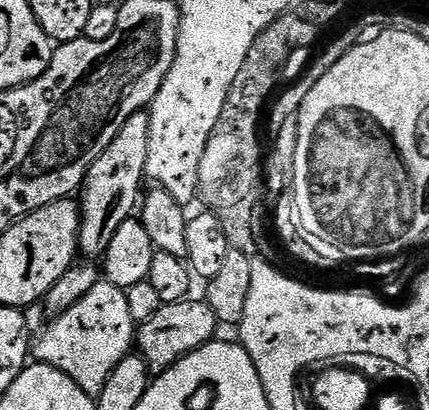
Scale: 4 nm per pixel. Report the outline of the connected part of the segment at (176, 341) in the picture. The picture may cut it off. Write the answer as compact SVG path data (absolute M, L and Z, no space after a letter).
M186 300L183 302L167 302L161 305L159 312L151 316L151 320L140 323L135 330L135 346L145 363L149 365L150 375L162 374L181 358L205 346L218 337L219 323L215 312L204 300Z

